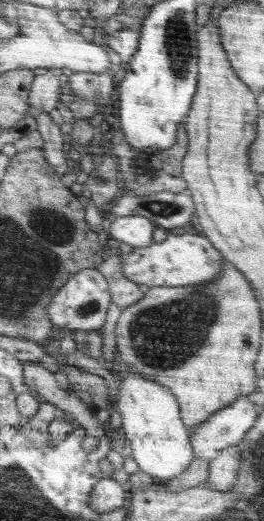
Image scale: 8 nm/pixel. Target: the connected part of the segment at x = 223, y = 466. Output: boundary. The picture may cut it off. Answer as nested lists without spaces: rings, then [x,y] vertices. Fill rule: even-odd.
[[[240,446],[225,448],[209,464],[209,478],[206,481],[215,490],[228,490],[236,484],[240,471]]]

